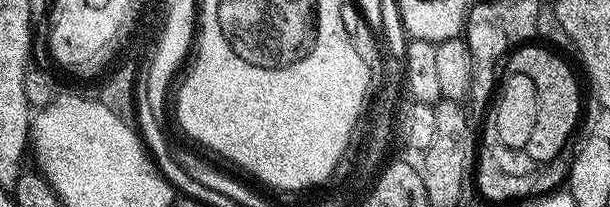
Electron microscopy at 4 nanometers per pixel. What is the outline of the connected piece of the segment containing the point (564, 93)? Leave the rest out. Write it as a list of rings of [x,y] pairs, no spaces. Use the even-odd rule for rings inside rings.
[[[529,42],[513,51],[507,57],[506,66],[508,72],[526,74],[530,82],[534,82],[534,90],[538,90],[538,122],[534,122],[534,131],[530,133],[530,142],[526,151],[530,158],[536,160],[537,165],[546,164],[554,154],[558,154],[569,143],[572,131],[576,128],[576,123],[580,120],[580,84],[576,81],[576,76],[572,73],[572,68],[556,52],[551,52],[548,48],[543,48],[537,42]]]

